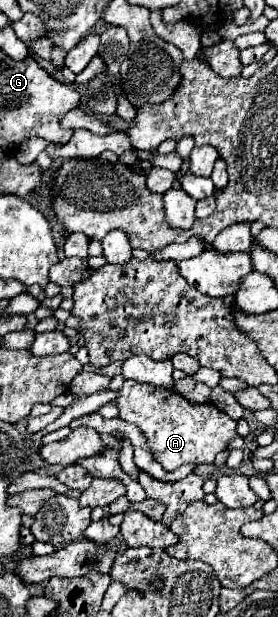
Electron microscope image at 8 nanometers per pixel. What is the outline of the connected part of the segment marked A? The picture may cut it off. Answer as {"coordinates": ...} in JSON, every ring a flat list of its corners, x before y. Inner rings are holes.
{"coordinates":[[126,380,118,390,116,404,120,406,120,416,124,422,138,426,154,452,154,458,164,470,172,472,182,464,212,464,214,456,226,450,228,442,236,436,236,420,226,412,218,410,212,402,190,404,178,392,168,388,158,388,152,384,142,384,136,380]]}

